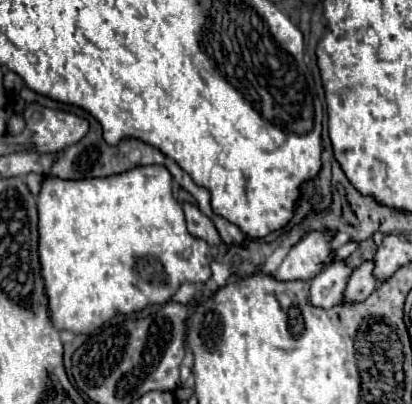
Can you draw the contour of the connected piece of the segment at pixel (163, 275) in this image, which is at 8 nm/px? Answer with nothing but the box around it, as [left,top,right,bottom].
[37,166,211,334]

